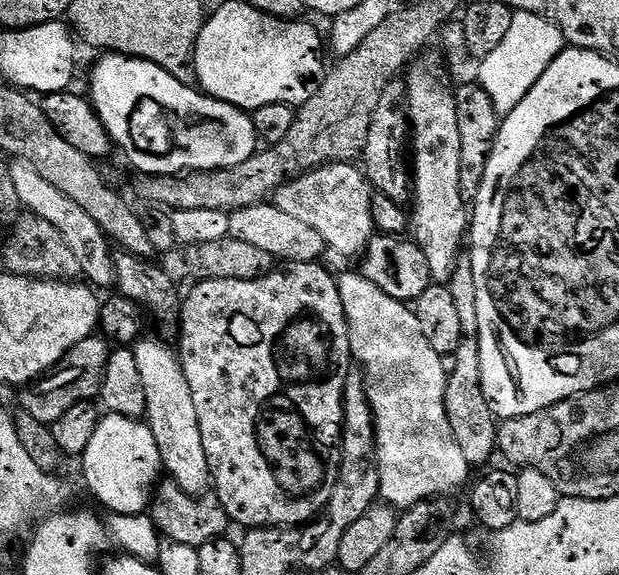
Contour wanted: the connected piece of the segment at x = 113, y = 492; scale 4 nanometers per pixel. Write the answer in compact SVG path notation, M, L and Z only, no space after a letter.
M104 413L97 424L97 432L93 432L93 440L89 440L89 448L85 448L85 452L81 456L83 462L83 478L87 481L87 486L91 489L91 494L107 509L111 514L141 514L150 507L153 491L158 487L161 481L161 475L164 473L163 461L161 460L161 452L157 448L157 440L153 438L153 432L146 421L137 418L126 418L120 414Z

